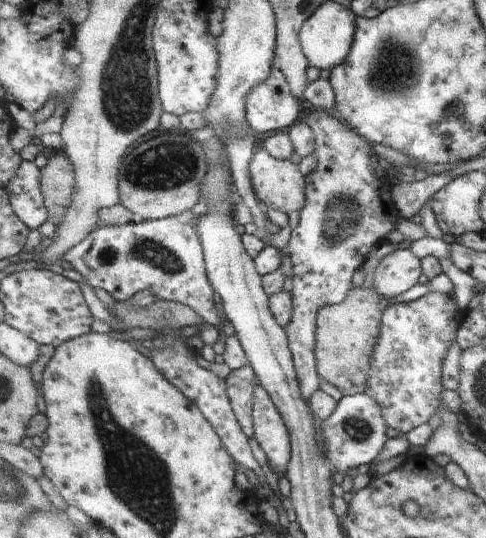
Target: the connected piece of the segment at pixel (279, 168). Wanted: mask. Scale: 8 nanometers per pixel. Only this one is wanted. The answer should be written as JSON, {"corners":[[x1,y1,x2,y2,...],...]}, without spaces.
{"corners":[[264,147,254,152,250,161,251,181,259,201,264,202,268,208,294,213,302,211,307,203,307,177,302,175,300,167,292,161,276,159]]}

